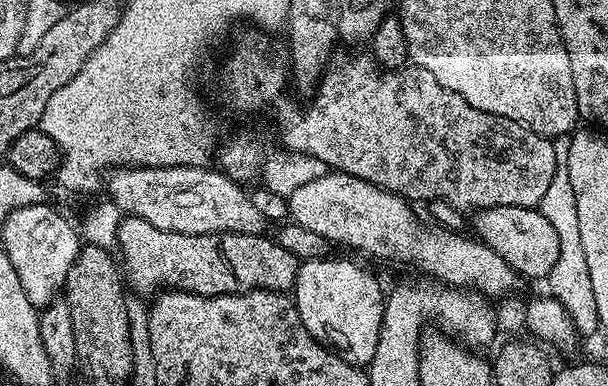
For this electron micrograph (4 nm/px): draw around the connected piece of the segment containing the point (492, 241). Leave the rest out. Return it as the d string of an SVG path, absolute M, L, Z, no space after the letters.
M497 206L496 208L481 208L474 213L474 235L487 244L514 272L520 277L531 280L545 278L553 270L553 262L559 257L557 230L539 213L538 207L522 208L521 206Z

